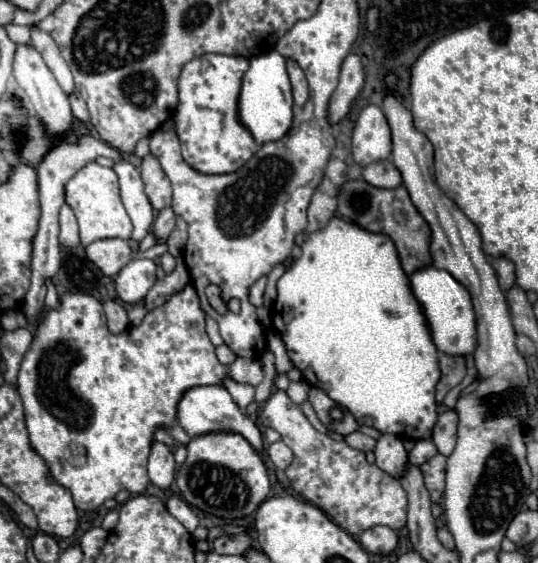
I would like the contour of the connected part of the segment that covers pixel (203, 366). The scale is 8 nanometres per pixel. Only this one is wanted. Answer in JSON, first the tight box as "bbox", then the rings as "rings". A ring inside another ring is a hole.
{"bbox":[18,285,264,511],"rings":[[[192,285],[174,293],[162,307],[152,309],[140,325],[130,325],[118,335],[106,329],[102,303],[96,297],[64,293],[60,295],[58,307],[46,309],[36,325],[32,345],[20,363],[18,393],[24,403],[32,447],[44,457],[52,477],[72,491],[74,503],[84,511],[94,511],[122,489],[130,495],[146,491],[146,463],[150,445],[154,443],[154,431],[176,423],[178,403],[188,389],[200,385],[224,387],[222,381],[226,377],[236,383],[258,385],[264,371],[256,359],[248,357],[236,357],[230,365],[218,361],[214,345],[206,335],[204,313]]]}

